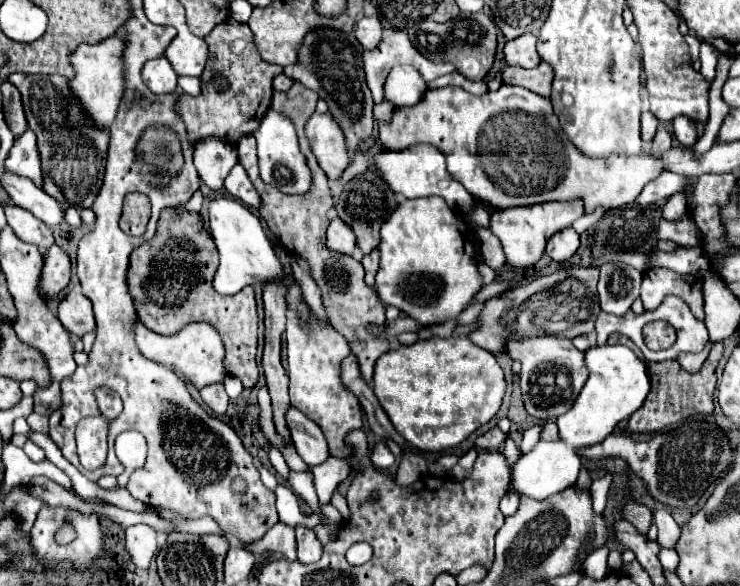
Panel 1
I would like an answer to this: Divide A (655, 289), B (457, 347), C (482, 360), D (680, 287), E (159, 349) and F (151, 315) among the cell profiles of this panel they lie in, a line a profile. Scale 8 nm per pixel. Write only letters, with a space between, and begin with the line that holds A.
A D
B C
E
F

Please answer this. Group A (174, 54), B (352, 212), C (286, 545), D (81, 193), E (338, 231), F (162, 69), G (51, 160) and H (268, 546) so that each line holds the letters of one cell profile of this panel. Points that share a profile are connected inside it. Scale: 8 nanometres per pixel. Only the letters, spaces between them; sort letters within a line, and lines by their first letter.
A
B
C H
D G
E
F

